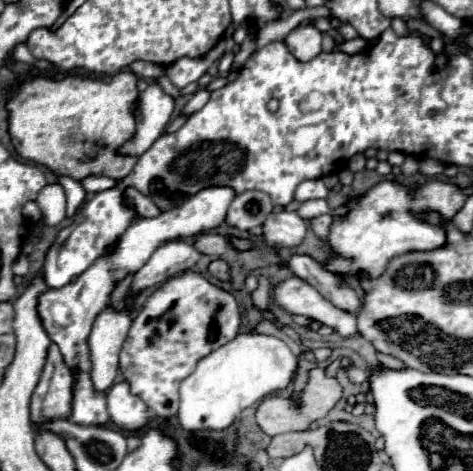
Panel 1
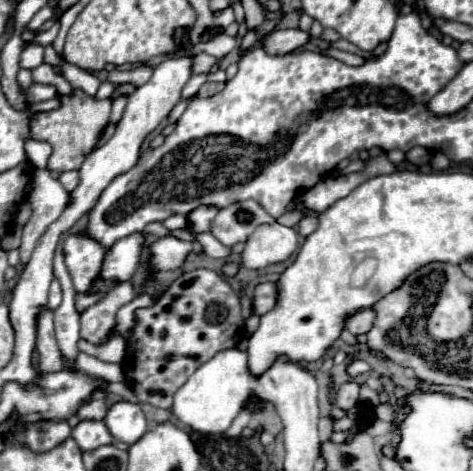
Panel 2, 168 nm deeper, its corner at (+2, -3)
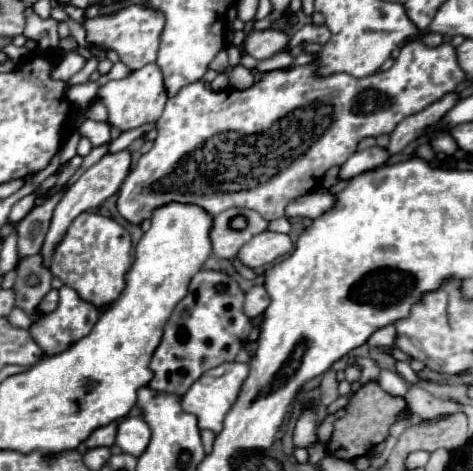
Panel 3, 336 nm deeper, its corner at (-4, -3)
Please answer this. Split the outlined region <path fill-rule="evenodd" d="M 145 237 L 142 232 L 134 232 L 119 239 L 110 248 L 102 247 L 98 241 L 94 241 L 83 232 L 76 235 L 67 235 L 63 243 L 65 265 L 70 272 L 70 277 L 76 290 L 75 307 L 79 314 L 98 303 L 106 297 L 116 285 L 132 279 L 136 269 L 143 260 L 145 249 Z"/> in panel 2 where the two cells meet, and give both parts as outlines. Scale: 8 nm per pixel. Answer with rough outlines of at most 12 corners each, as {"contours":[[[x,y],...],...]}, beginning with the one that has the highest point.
{"contours":[[[83,232],[66,236],[65,265],[78,293],[90,290],[106,250]],[[142,232],[107,248],[90,290],[76,292],[76,311],[132,279],[143,260]]]}

